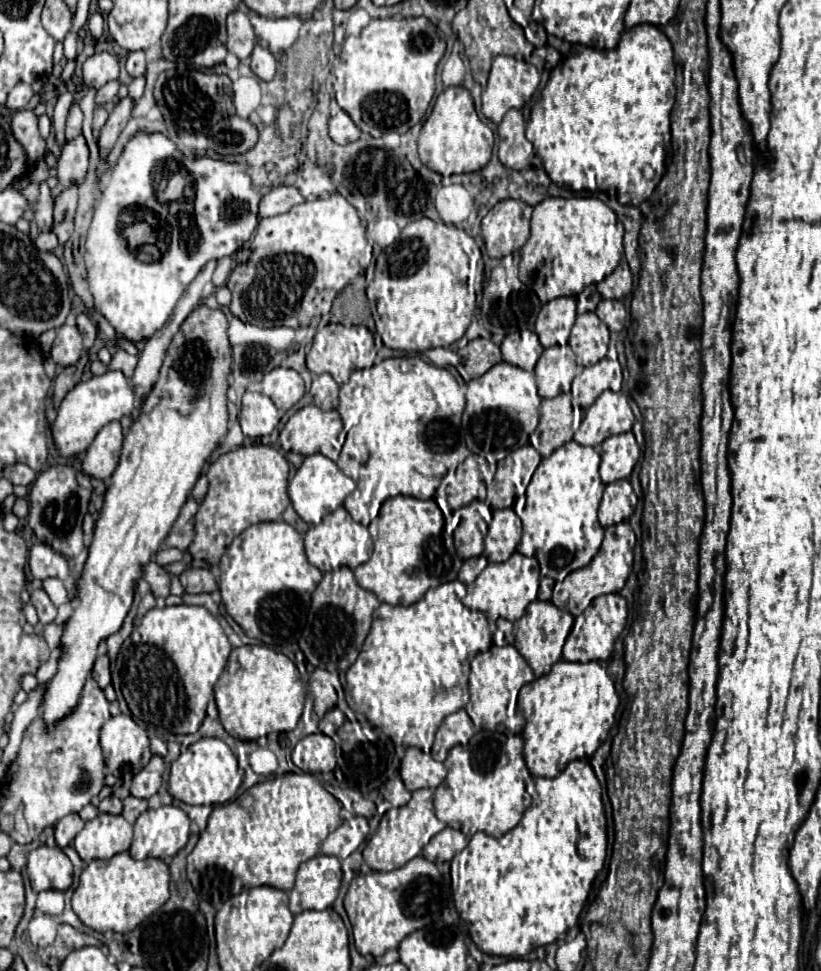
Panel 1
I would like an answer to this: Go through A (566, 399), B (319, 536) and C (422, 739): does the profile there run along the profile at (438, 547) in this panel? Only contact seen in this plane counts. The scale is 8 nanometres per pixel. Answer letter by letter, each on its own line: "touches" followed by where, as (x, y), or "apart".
A: apart
B: touches (360, 564)
C: touches (421, 597)

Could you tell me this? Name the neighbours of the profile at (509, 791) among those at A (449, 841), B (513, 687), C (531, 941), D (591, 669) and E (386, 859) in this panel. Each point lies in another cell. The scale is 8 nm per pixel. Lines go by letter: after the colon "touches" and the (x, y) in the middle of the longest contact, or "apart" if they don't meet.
A: touches (458, 829)
B: touches (493, 730)
C: touches (517, 823)
D: touches (523, 756)
E: touches (434, 811)

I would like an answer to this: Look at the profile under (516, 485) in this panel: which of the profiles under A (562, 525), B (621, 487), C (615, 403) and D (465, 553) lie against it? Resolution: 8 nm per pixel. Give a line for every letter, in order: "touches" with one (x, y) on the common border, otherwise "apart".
A: touches (532, 476)
B: apart
C: apart
D: touches (488, 505)

